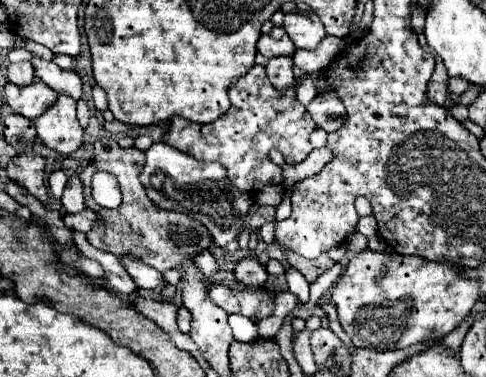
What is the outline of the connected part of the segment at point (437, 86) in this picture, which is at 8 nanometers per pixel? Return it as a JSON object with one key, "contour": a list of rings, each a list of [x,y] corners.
{"contour":[[[437,59],[437,67],[433,71],[433,77],[429,81],[429,89],[427,89],[427,95],[433,103],[441,105],[441,107],[453,107],[451,103],[451,97],[449,97],[449,91],[447,91],[447,75],[445,75],[445,65]]]}

